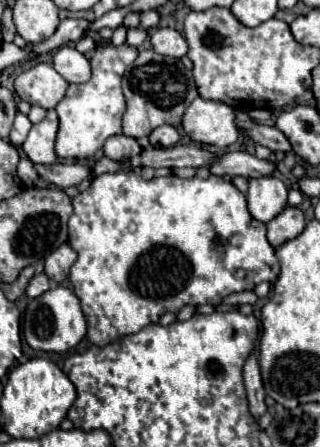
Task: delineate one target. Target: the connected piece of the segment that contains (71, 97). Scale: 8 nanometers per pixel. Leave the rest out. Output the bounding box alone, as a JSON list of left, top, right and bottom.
[55,43,137,159]

